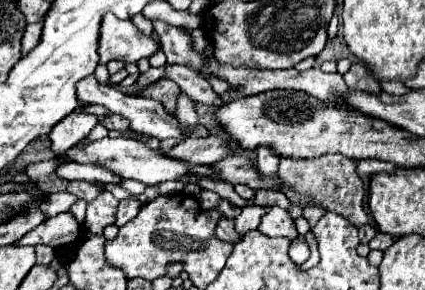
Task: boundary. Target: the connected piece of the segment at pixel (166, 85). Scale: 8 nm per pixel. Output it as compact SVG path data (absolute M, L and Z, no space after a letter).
M168 77L152 83L150 87L146 87L144 91L140 91L140 95L146 95L146 97L152 97L156 101L160 101L164 105L164 109L168 113L174 113L174 107L176 107L176 95L180 93L178 85L174 81L170 81Z

